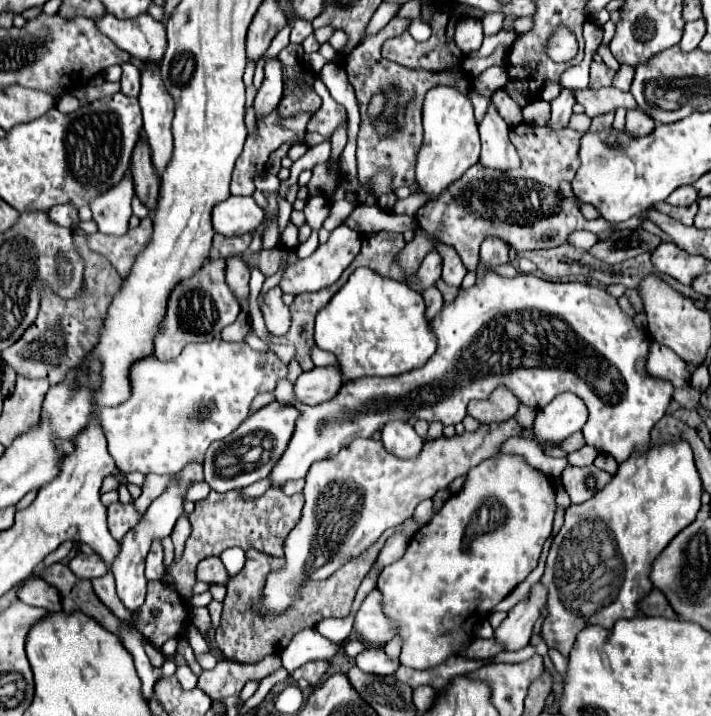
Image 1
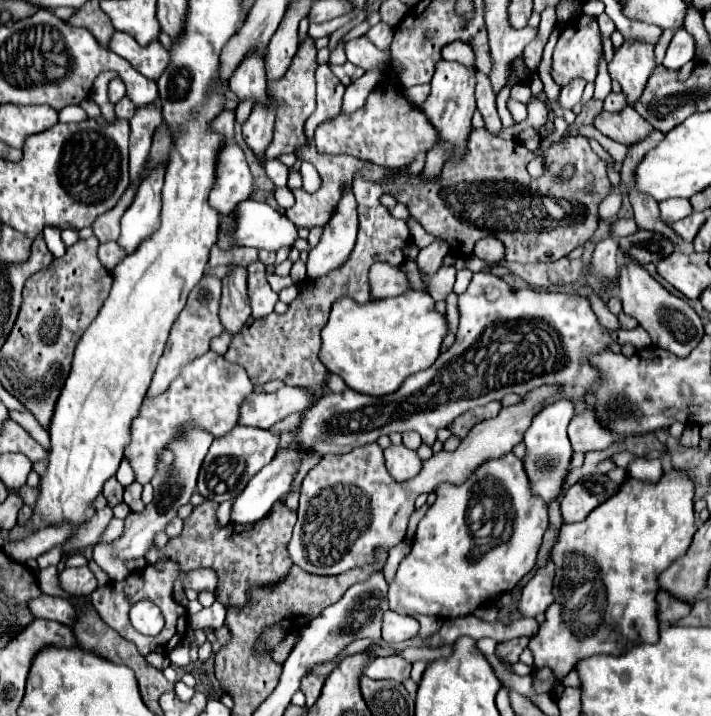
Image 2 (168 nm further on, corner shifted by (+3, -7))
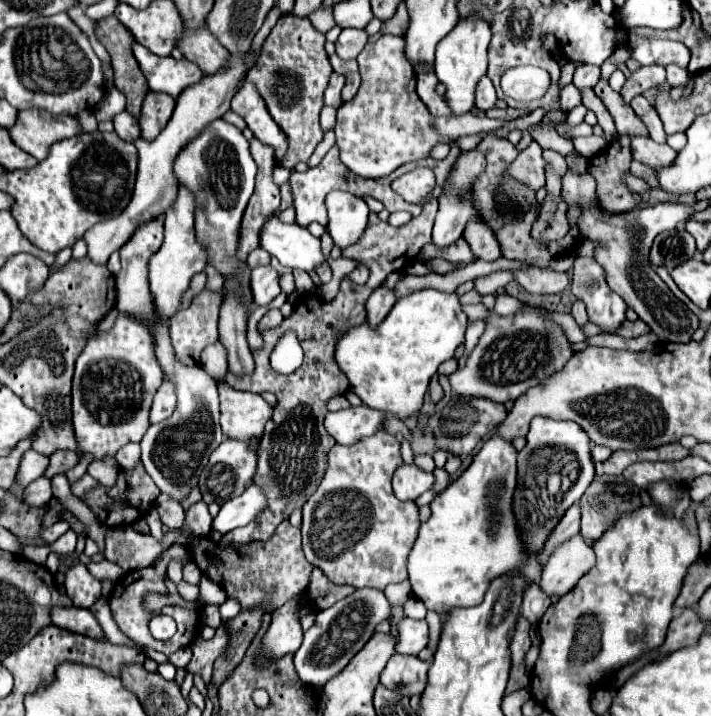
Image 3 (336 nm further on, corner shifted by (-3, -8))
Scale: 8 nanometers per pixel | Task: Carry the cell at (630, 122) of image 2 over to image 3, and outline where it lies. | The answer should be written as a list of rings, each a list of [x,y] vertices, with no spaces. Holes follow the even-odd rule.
[[[632,137],[632,159],[652,167],[652,169],[664,169],[670,167],[676,161],[676,151],[668,145],[654,143],[650,137]]]

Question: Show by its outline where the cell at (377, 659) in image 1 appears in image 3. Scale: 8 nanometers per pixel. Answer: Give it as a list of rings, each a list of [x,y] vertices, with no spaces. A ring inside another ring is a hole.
[[[394,653],[380,675],[380,683],[386,689],[398,691],[400,695],[406,697],[422,695],[422,691],[428,685],[428,677],[426,677],[428,667],[430,665],[418,657]]]

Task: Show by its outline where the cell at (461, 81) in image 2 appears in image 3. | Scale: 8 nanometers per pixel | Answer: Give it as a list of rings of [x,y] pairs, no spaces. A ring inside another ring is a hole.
[[[472,13],[468,17],[462,17],[456,23],[456,27],[452,29],[452,33],[448,37],[444,37],[436,47],[434,73],[438,75],[440,83],[446,85],[446,101],[452,107],[454,115],[464,115],[464,113],[472,111],[472,107],[474,107],[476,83],[480,81],[480,75],[486,75],[486,67],[488,67],[486,49],[488,49],[490,37],[492,37],[492,33],[490,33],[488,21],[482,15]]]

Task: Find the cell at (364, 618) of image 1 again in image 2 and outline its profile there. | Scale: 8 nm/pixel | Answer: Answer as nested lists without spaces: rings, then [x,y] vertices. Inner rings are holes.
[[[386,610],[382,616],[382,638],[386,642],[402,642],[414,638],[418,634],[418,628],[418,620],[394,614],[392,610]]]

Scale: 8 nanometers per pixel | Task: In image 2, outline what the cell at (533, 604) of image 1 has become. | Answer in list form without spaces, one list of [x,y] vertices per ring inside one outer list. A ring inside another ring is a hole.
[[[548,562],[548,566],[540,568],[536,576],[526,584],[518,602],[518,612],[522,614],[522,618],[536,618],[538,614],[546,612],[546,608],[554,600],[552,578],[554,578],[554,564]]]

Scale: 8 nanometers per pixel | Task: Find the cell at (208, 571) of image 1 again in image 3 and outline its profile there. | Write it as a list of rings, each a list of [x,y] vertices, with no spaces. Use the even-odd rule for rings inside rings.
[[[188,561],[188,563],[186,563],[186,567],[182,569],[182,575],[184,575],[184,579],[186,579],[188,583],[192,583],[192,585],[198,585],[198,583],[200,583],[200,577],[202,577],[202,573],[200,573],[200,569],[196,567],[194,561]]]

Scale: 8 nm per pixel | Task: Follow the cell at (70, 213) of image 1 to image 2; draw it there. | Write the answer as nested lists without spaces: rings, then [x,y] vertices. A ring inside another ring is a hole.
[[[46,226],[43,230],[43,236],[46,244],[48,244],[48,250],[58,258],[66,252],[66,246],[62,242],[62,228],[56,228],[56,226]]]

